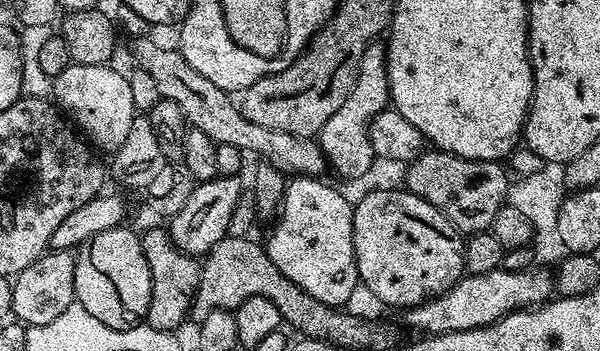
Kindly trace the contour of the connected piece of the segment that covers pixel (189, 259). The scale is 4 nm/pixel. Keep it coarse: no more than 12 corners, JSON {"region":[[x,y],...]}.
{"region":[[165,228],[143,232],[152,275],[145,324],[190,317],[202,266]]}

